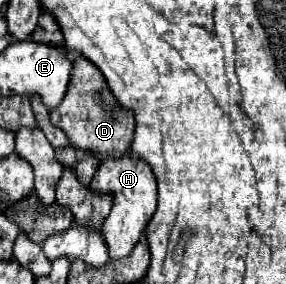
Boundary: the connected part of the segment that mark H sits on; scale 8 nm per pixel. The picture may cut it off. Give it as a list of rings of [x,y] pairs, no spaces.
[[[127,151],[119,159],[107,157],[105,161],[101,161],[91,183],[93,183],[93,189],[97,189],[99,193],[107,191],[113,195],[111,213],[107,215],[107,219],[103,221],[103,227],[101,227],[105,241],[107,241],[107,247],[109,247],[109,257],[111,259],[127,257],[127,253],[131,253],[135,241],[139,241],[141,233],[145,231],[147,221],[155,213],[155,205],[157,205],[155,175],[145,161],[131,157],[131,153]]]

